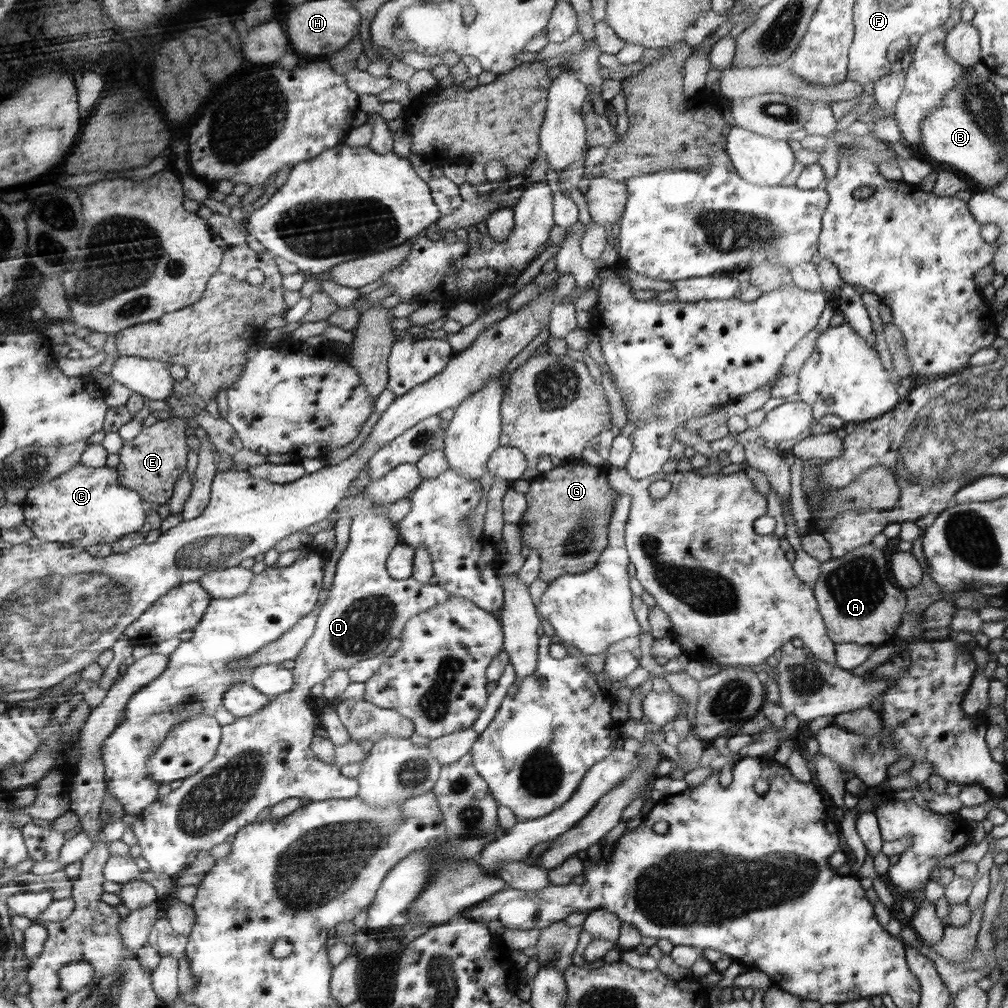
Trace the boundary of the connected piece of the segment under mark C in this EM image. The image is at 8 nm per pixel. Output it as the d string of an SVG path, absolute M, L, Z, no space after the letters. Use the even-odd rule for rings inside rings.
M78 463L68 472L53 478L48 482L40 483L27 489L26 498L21 503L24 509L25 525L33 532L34 537L40 540L64 544L73 544L78 548L88 548L96 545L114 544L122 536L139 532L146 522L146 510L141 493L126 488L120 483L120 474L114 467L90 468Z

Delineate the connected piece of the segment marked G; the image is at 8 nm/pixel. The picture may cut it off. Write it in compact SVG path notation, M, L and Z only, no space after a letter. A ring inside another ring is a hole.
M570 459L557 461L552 470L530 480L530 488L525 494L527 507L517 525L522 532L521 544L529 546L530 551L539 552L540 580L550 583L562 575L582 574L597 566L602 550L609 546L608 531L614 515L615 502L620 495L610 488L608 479L606 472L600 470L600 466L588 466L587 462Z

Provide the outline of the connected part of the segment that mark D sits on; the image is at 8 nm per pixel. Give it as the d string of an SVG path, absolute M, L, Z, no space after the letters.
M404 463L393 468L384 477L373 480L363 490L365 498L371 500L373 507L357 514L351 522L349 539L346 548L335 566L333 583L327 602L321 608L316 623L316 630L304 646L300 655L294 660L295 668L293 688L284 695L264 706L256 715L236 719L233 724L225 726L223 739L215 758L202 767L196 774L182 780L182 786L151 804L133 822L133 833L138 838L138 846L142 848L142 857L150 865L150 873L161 873L173 879L179 878L188 866L186 856L194 850L208 850L226 842L242 827L256 822L256 816L278 802L286 799L303 799L322 802L328 799L352 799L358 796L361 786L354 777L347 777L336 764L326 764L318 756L312 754L314 724L312 712L308 708L310 692L319 683L333 676L338 669L348 671L354 664L372 658L390 645L393 638L398 638L405 624L413 616L426 612L439 604L444 604L451 594L440 585L422 583L412 578L394 580L389 575L388 560L393 548L401 542L396 522L383 511L389 504L402 498L410 498L411 494L423 482L416 464Z

